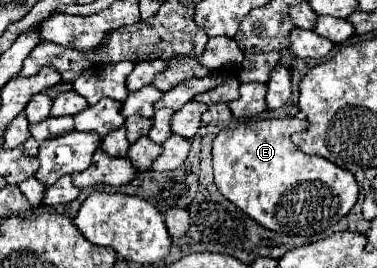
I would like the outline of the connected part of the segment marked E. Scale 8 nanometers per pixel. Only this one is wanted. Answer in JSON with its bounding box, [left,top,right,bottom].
[213,115,359,235]

